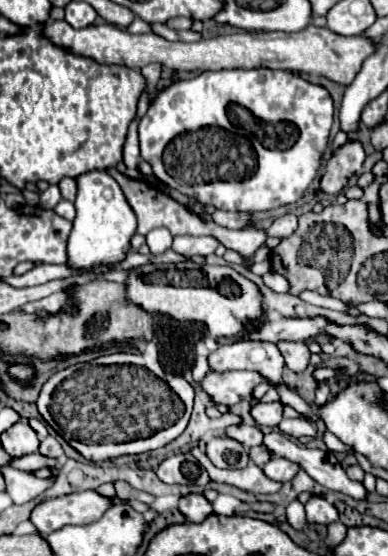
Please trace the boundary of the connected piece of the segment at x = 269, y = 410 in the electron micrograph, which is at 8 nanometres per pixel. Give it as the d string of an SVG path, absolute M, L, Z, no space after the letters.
M277 401L277 403L253 403L251 415L259 425L275 427L283 419L283 407L285 407L283 401Z

